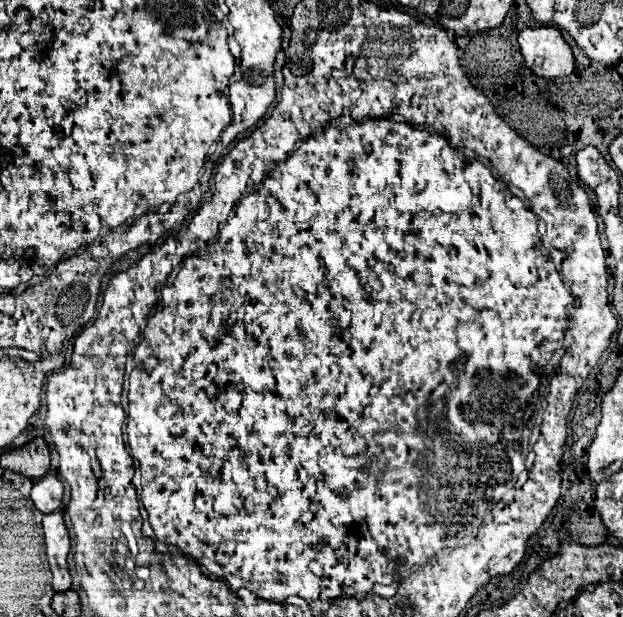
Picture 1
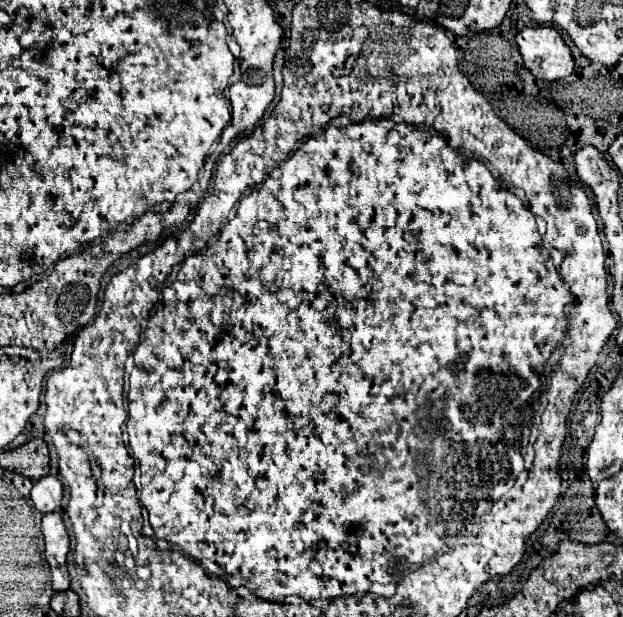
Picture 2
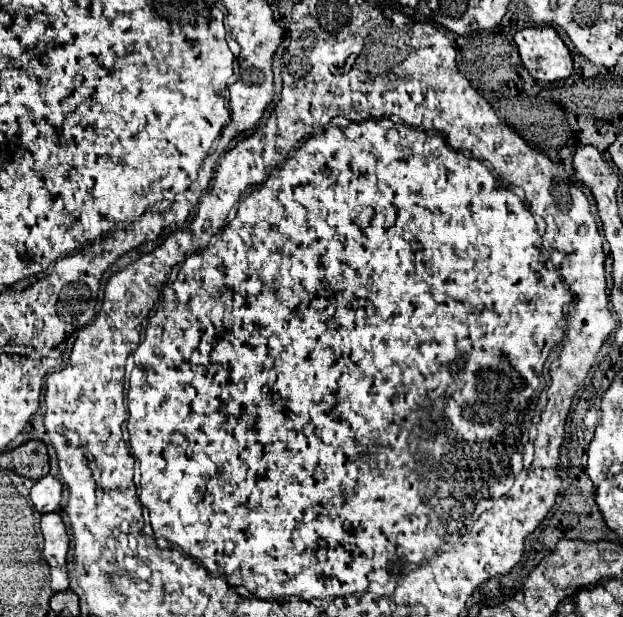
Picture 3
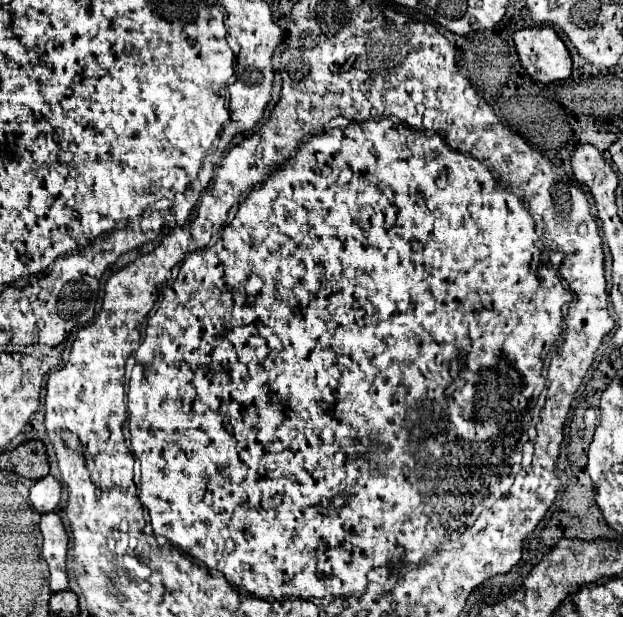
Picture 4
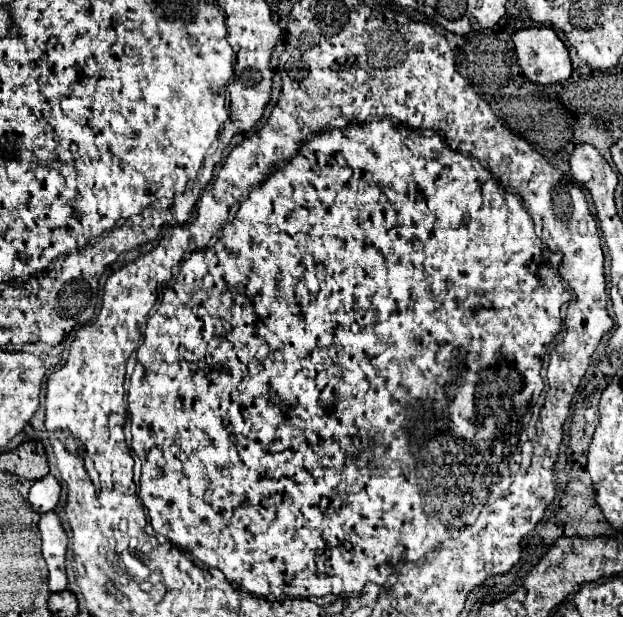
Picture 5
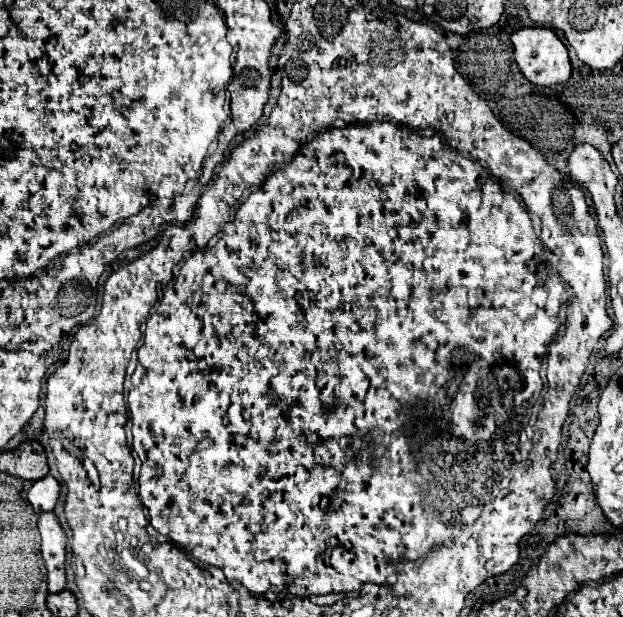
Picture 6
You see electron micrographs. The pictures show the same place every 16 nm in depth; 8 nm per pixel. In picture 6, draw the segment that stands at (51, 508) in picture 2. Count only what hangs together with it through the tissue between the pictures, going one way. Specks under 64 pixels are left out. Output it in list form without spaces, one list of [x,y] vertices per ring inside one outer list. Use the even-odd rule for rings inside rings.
[[[48,474],[32,484],[32,488],[28,490],[28,502],[32,504],[36,514],[48,512],[48,510],[54,510],[58,492],[60,492],[60,484]]]

